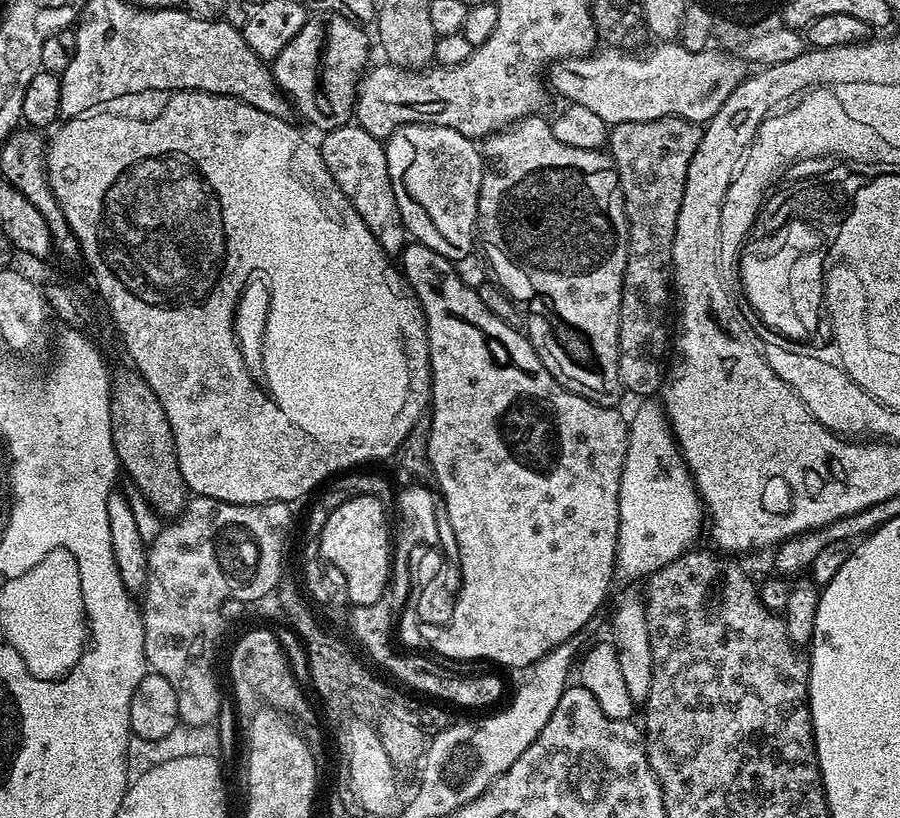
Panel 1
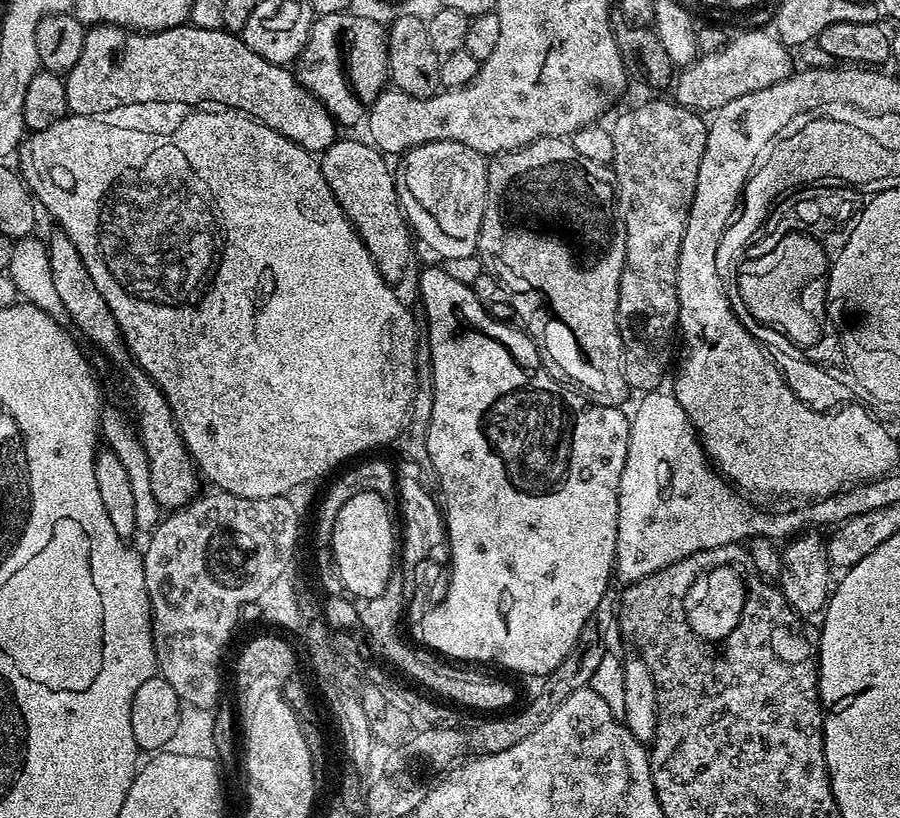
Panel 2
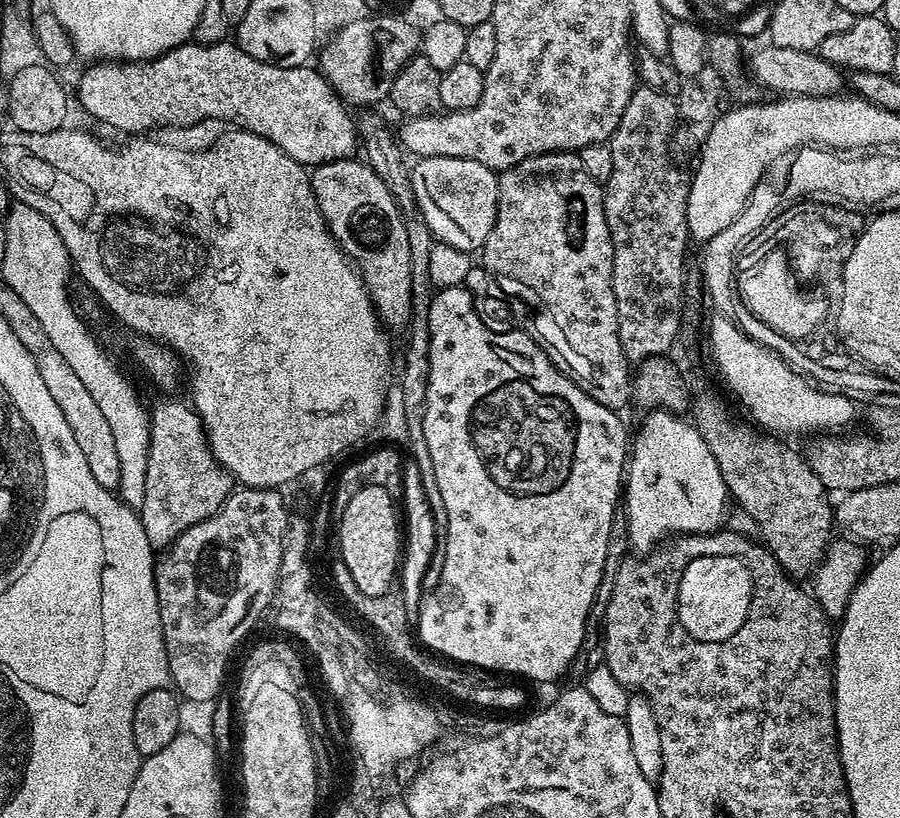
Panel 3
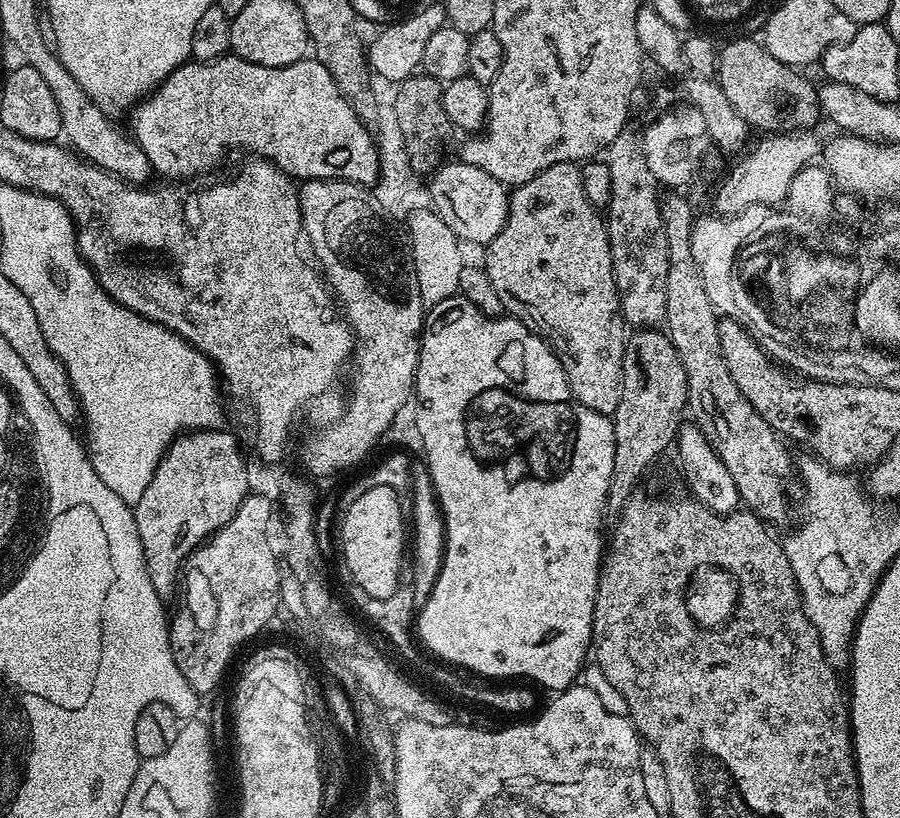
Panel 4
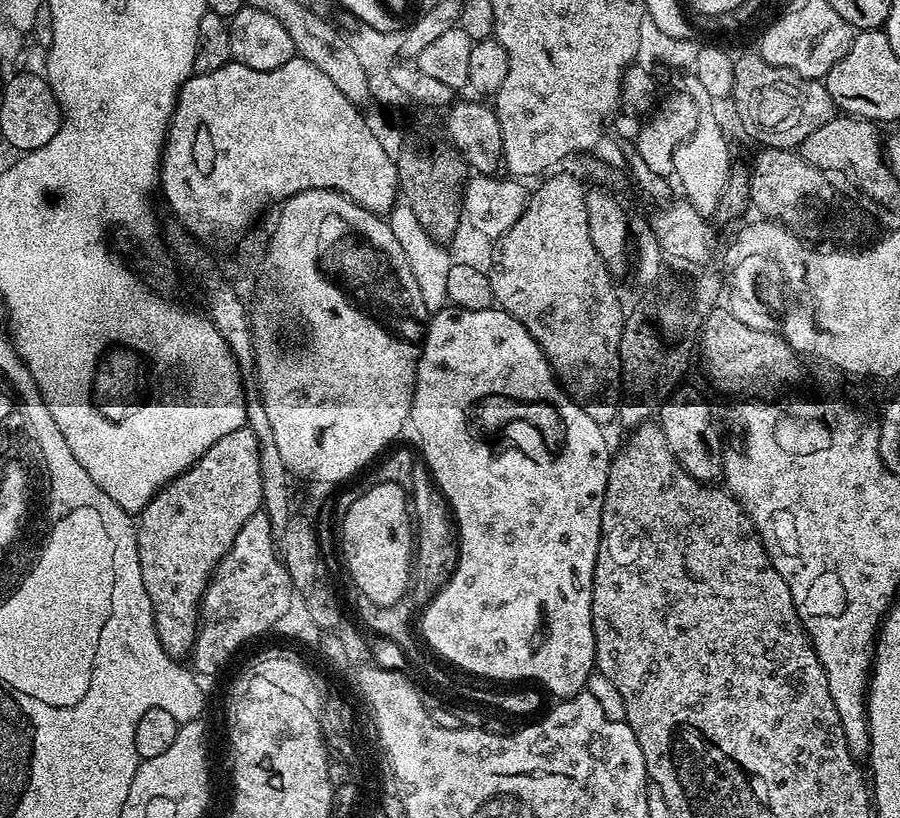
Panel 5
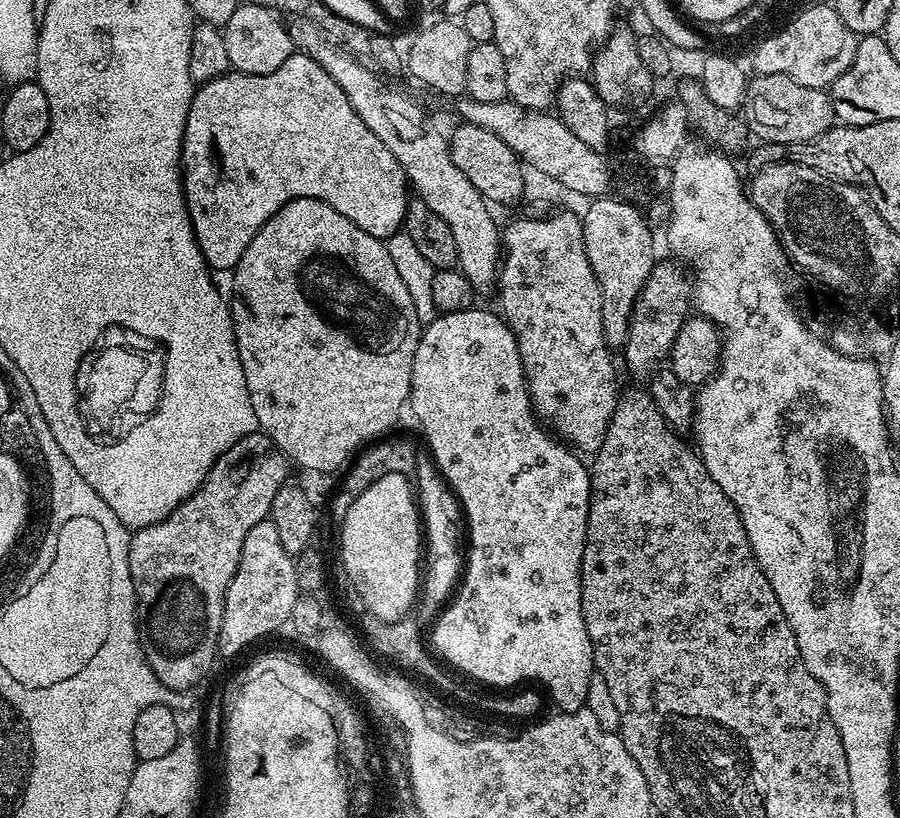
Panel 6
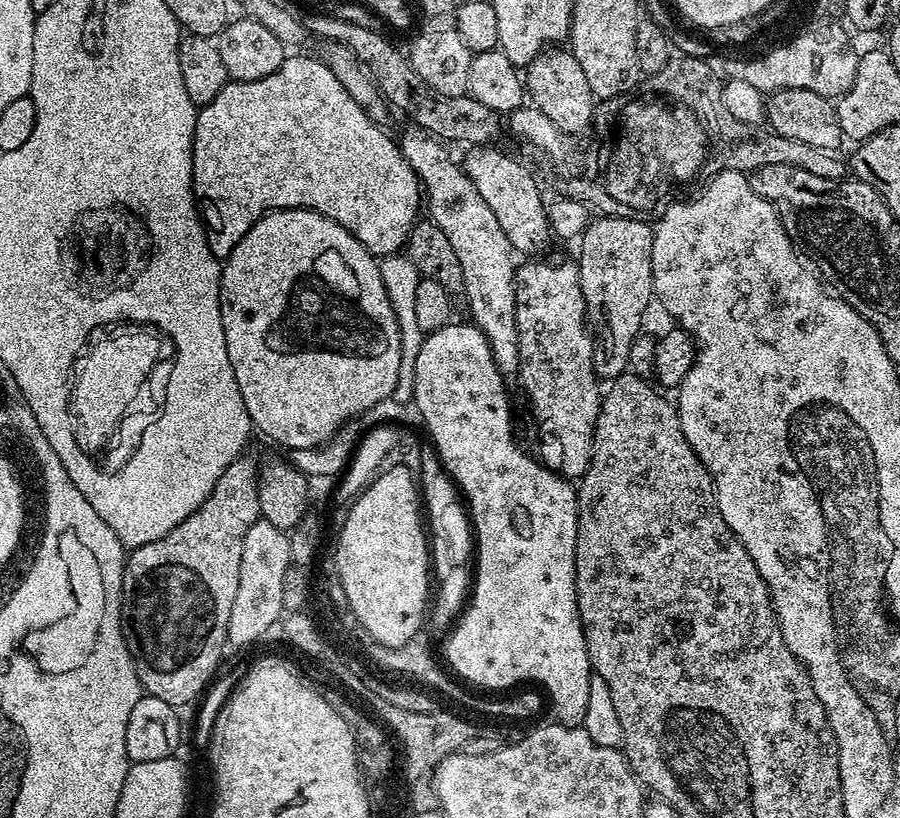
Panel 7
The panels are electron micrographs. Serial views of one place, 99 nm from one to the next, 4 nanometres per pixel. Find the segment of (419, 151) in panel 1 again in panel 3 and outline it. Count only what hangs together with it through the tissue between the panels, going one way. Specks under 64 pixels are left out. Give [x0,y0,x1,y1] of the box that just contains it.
[410,156,498,254]

